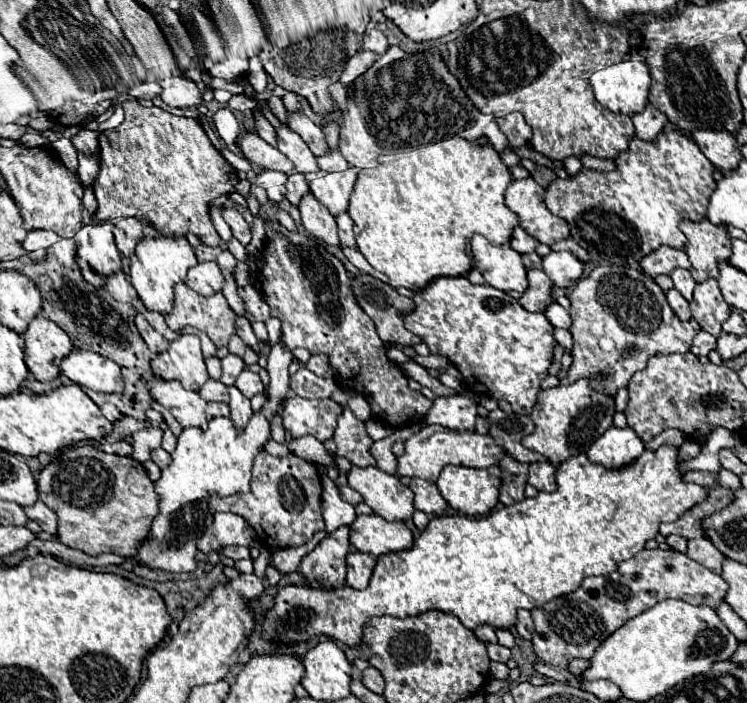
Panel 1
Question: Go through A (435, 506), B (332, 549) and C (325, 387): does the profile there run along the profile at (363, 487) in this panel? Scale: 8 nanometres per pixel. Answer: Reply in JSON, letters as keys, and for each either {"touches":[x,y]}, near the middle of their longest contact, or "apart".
{"A":{"touches":[413,497]},"B":"apart","C":"apart"}

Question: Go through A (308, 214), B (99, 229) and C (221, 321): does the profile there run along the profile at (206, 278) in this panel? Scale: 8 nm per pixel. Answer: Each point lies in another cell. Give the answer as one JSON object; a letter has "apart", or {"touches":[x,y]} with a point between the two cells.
{"A":"apart","B":"apart","C":{"touches":[198,292]}}

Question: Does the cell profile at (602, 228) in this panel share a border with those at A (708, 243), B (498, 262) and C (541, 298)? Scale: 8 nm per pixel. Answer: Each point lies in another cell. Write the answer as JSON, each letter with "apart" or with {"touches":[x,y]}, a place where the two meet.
{"A":{"touches":[684,233]},"B":"apart","C":"apart"}

